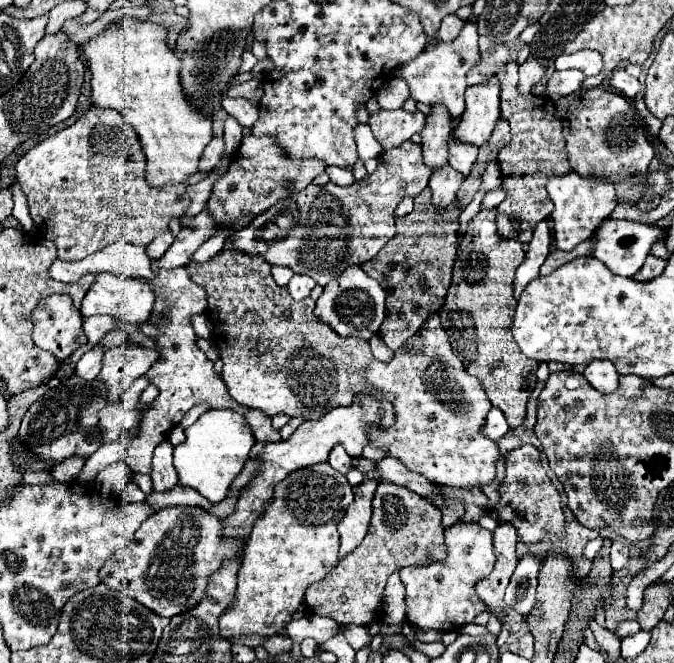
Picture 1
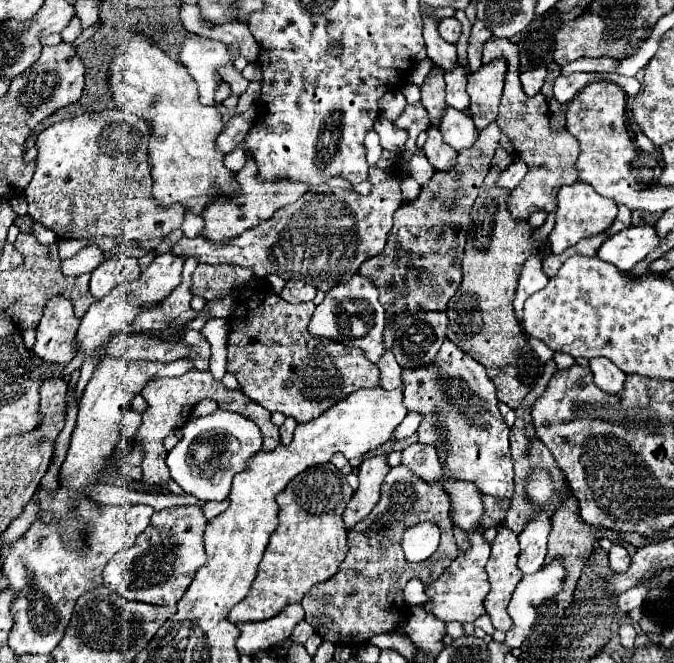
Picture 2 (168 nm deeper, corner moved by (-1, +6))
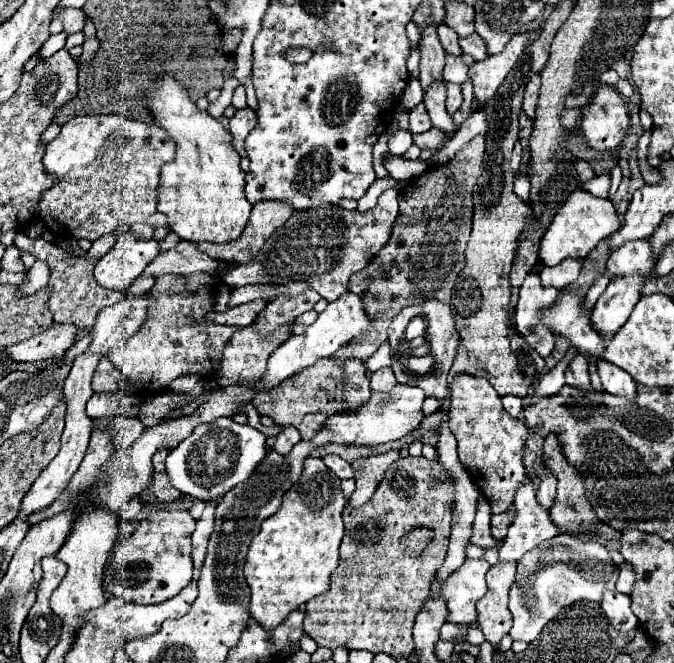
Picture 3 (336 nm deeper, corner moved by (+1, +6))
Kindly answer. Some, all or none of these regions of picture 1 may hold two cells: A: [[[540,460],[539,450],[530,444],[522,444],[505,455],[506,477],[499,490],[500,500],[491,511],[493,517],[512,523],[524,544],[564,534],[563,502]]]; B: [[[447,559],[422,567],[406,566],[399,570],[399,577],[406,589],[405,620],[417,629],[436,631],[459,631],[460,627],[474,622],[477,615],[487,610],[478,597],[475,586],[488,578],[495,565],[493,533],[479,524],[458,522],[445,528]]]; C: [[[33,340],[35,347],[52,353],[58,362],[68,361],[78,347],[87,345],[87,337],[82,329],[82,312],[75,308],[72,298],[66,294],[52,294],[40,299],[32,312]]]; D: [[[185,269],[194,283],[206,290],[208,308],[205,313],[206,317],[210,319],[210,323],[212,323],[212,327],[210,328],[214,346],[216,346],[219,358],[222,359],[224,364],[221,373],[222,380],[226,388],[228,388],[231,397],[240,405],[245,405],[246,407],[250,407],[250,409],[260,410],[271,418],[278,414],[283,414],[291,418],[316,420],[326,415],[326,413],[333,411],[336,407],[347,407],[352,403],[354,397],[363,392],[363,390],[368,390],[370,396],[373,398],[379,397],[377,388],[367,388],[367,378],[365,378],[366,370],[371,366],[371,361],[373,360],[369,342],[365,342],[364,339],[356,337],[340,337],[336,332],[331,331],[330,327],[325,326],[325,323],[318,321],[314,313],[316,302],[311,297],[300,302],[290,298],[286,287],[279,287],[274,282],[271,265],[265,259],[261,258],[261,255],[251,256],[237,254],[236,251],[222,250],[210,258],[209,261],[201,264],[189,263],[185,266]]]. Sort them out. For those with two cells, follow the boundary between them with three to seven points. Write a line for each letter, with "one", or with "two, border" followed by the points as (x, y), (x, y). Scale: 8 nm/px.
A: one
B: one
C: one
D: one

